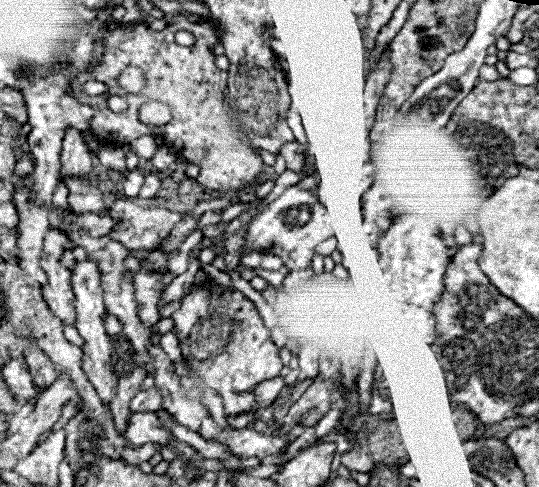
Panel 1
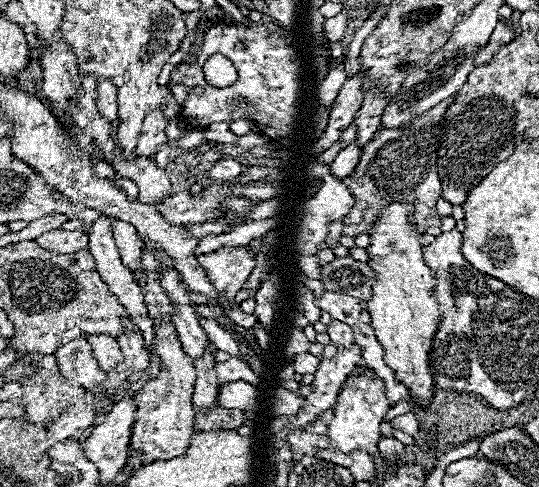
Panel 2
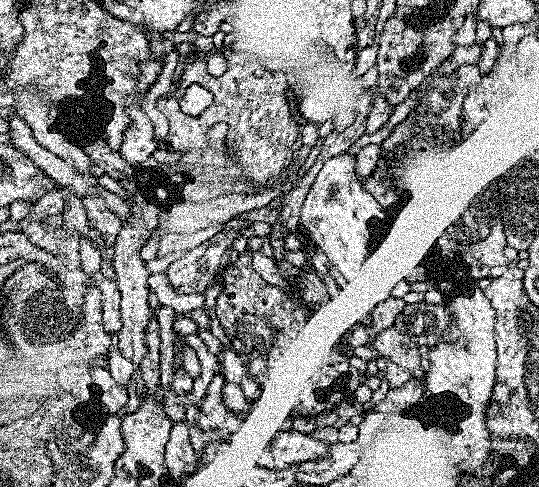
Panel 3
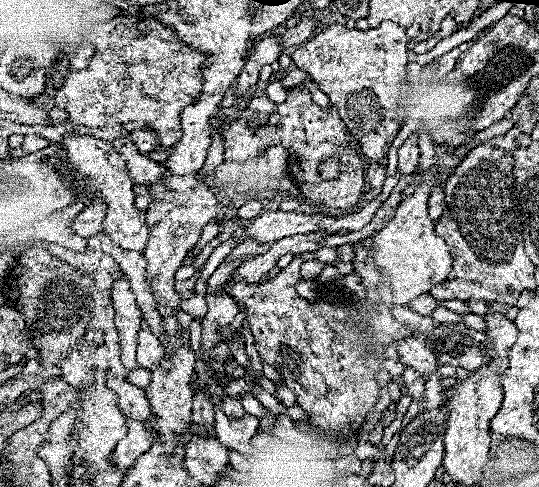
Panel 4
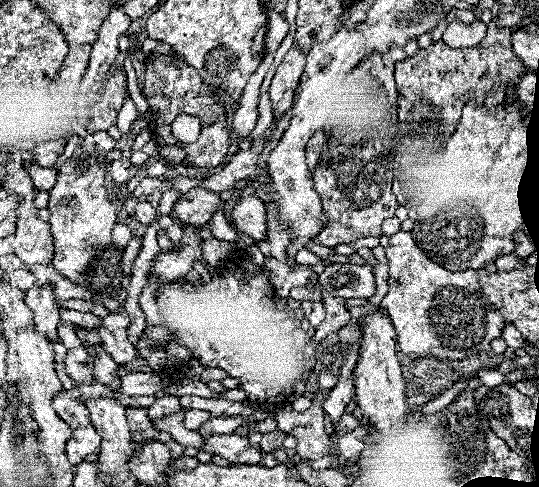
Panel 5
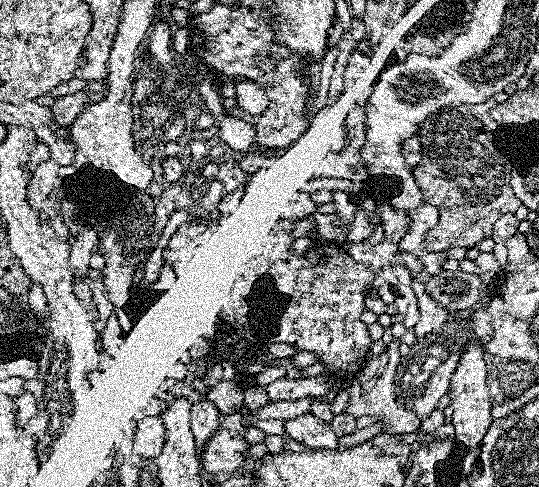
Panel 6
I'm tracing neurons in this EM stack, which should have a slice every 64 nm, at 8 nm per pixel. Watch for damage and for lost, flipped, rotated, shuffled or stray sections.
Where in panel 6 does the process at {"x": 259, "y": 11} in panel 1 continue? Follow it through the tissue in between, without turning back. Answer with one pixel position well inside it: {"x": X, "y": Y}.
{"x": 309, "y": 8}

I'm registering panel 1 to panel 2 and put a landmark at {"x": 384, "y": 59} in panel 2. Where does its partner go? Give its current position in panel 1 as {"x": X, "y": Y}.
{"x": 393, "y": 75}

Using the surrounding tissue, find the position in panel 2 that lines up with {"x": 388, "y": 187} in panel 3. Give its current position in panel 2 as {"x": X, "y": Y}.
{"x": 365, "y": 177}

